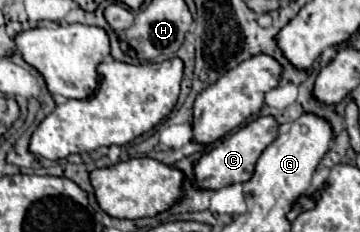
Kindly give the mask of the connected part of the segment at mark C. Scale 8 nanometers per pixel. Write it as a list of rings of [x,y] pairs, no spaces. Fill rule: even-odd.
[[[270,116],[256,118],[254,122],[242,126],[240,130],[224,138],[218,146],[214,146],[208,154],[204,154],[200,160],[194,162],[194,186],[198,190],[220,190],[224,186],[250,180],[256,160],[276,136],[278,136],[278,124]]]

